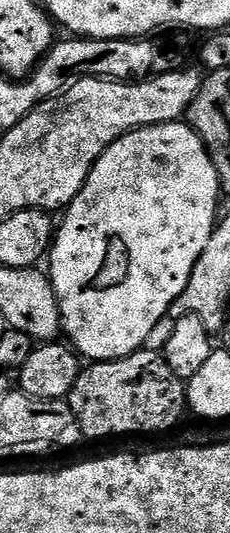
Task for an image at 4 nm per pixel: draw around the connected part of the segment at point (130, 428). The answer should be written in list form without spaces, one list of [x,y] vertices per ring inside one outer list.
[[[141,348],[125,358],[85,365],[66,400],[85,439],[112,438],[115,434],[156,434],[181,425],[180,417],[186,414],[186,382],[170,372],[170,364],[166,364],[163,353]]]

